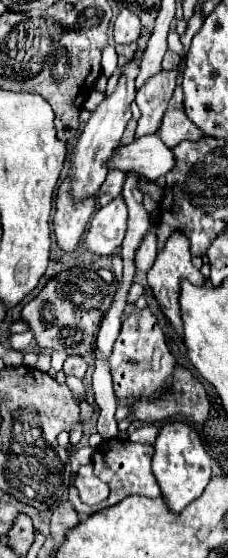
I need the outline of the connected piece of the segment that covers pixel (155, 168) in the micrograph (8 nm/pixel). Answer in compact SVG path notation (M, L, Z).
M144 135L142 139L136 139L130 145L118 147L106 161L108 171L110 167L122 173L134 171L156 181L174 167L174 155L158 135Z

